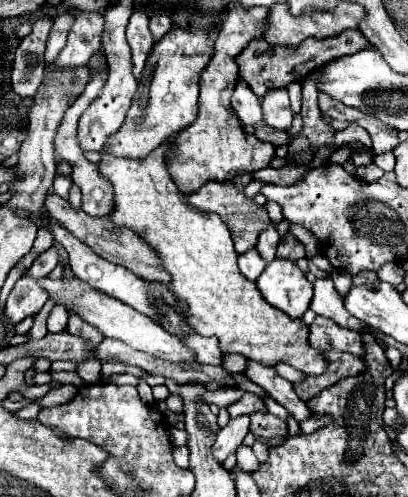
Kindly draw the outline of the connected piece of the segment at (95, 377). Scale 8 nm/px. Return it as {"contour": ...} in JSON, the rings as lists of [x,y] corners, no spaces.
{"contour":[[[88,358],[88,360],[82,360],[76,364],[76,372],[82,380],[86,380],[88,384],[94,384],[100,380],[100,362],[98,358]]]}

